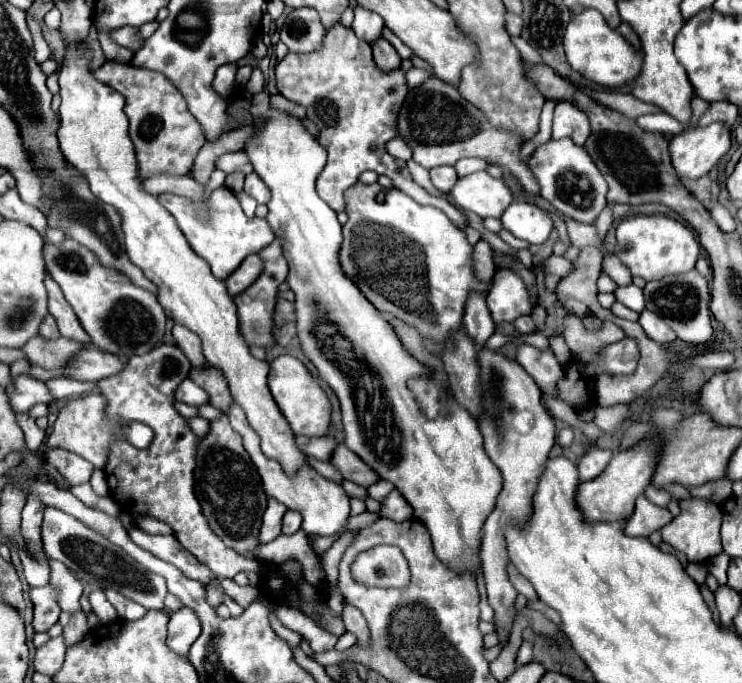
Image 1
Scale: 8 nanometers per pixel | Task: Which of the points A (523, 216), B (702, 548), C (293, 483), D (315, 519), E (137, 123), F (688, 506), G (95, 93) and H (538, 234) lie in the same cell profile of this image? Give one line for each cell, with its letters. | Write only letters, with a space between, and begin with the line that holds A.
A H
B F
C D
E
G

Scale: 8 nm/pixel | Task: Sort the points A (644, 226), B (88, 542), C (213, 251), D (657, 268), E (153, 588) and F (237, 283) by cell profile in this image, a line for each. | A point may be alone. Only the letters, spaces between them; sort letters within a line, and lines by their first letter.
A D
B E
C
F

